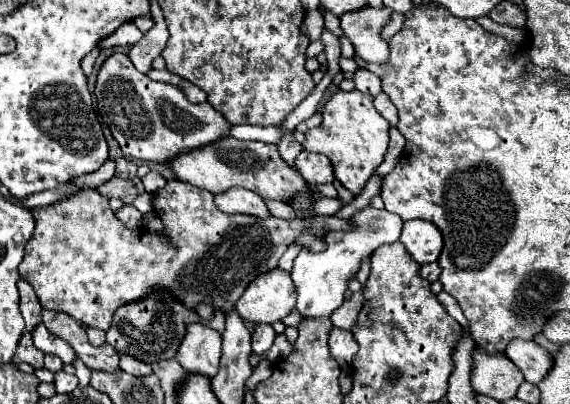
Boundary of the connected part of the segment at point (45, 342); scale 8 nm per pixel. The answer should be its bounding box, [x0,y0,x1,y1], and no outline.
[31,322,75,364]

